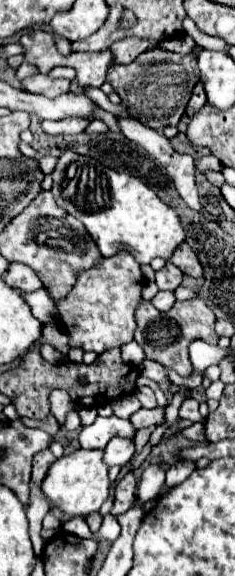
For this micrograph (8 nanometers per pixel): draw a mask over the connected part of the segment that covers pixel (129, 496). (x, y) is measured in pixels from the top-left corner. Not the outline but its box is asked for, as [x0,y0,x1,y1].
[110,472,138,516]

